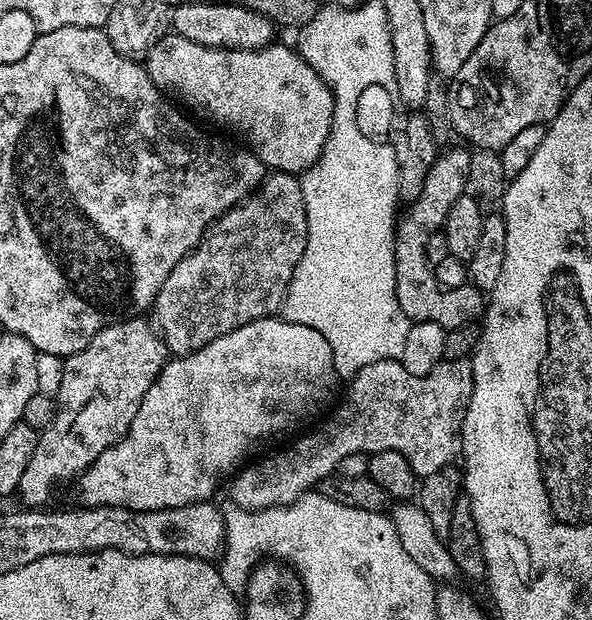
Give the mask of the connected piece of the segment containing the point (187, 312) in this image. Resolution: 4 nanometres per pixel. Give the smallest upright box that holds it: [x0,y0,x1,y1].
[151,171,307,356]

